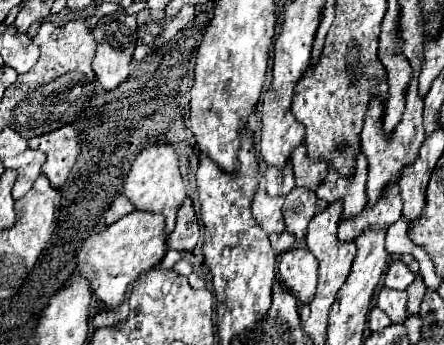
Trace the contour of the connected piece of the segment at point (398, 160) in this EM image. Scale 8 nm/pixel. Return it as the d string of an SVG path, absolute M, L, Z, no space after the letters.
M412 78L410 90L406 92L406 110L404 110L402 120L400 120L400 124L396 126L396 130L390 138L386 138L382 134L382 126L378 126L378 122L374 122L374 118L378 118L378 102L374 102L374 106L370 108L370 114L366 114L366 126L360 134L362 136L362 154L368 160L368 180L366 180L368 204L366 204L366 208L372 208L384 196L384 192L388 188L396 186L404 168L414 164L414 160L418 158L418 150L424 142L422 110L424 110L424 100L414 94L414 78Z

